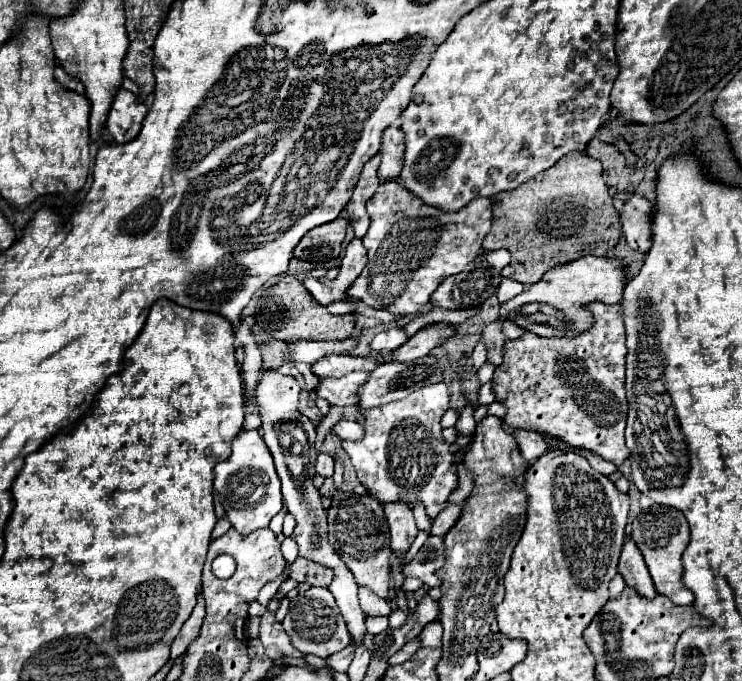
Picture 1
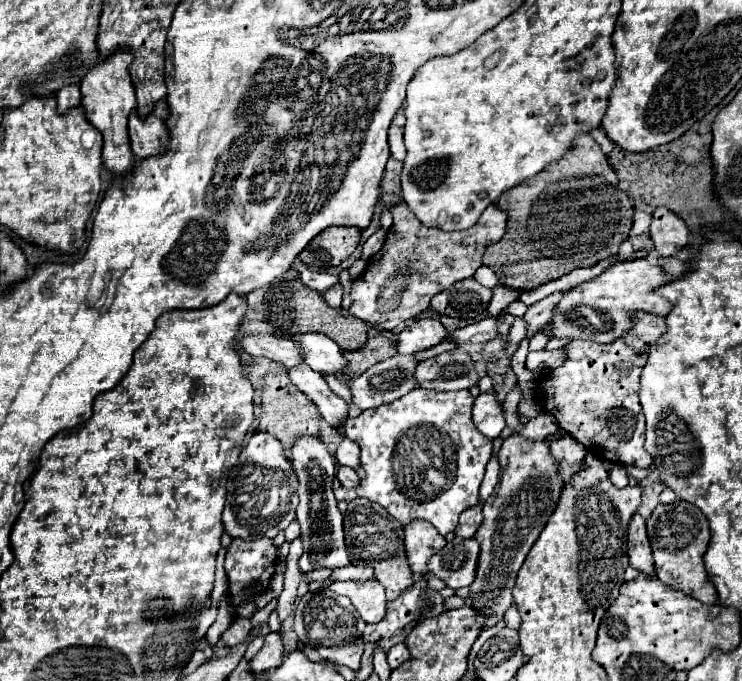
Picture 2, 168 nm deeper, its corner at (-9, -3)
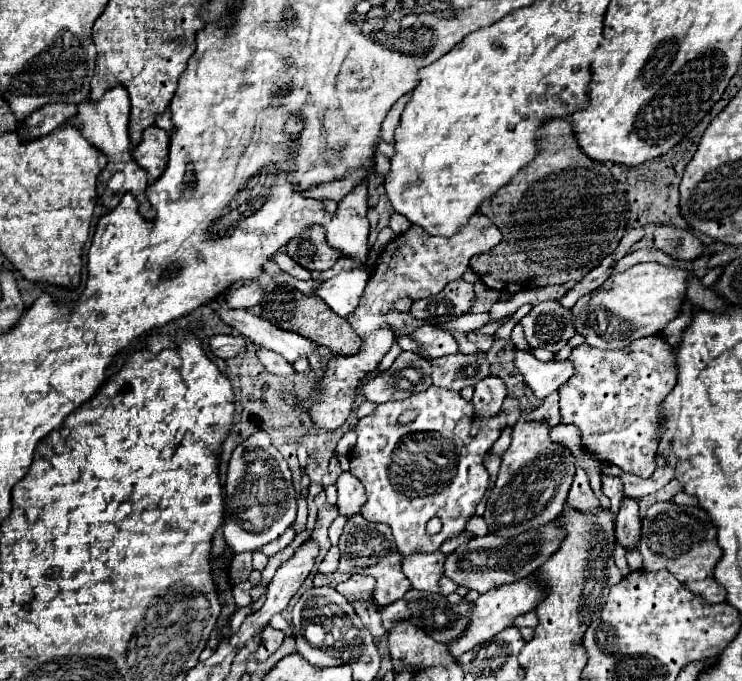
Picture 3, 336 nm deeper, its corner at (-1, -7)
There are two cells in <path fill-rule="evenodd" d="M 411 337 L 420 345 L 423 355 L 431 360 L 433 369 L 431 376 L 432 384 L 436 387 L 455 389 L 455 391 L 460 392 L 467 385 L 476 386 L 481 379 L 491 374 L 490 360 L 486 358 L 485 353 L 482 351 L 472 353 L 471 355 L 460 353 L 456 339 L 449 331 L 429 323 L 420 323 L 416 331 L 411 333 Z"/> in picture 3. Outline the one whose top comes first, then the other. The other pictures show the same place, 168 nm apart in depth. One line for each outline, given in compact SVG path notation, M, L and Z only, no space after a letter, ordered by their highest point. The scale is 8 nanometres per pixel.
M420 323L416 331L411 333L411 337L420 345L423 355L429 359L454 355L460 351L455 337L449 331L429 323Z
M482 351L471 355L458 352L430 360L432 384L436 387L460 392L467 385L476 386L481 379L491 374L490 360Z

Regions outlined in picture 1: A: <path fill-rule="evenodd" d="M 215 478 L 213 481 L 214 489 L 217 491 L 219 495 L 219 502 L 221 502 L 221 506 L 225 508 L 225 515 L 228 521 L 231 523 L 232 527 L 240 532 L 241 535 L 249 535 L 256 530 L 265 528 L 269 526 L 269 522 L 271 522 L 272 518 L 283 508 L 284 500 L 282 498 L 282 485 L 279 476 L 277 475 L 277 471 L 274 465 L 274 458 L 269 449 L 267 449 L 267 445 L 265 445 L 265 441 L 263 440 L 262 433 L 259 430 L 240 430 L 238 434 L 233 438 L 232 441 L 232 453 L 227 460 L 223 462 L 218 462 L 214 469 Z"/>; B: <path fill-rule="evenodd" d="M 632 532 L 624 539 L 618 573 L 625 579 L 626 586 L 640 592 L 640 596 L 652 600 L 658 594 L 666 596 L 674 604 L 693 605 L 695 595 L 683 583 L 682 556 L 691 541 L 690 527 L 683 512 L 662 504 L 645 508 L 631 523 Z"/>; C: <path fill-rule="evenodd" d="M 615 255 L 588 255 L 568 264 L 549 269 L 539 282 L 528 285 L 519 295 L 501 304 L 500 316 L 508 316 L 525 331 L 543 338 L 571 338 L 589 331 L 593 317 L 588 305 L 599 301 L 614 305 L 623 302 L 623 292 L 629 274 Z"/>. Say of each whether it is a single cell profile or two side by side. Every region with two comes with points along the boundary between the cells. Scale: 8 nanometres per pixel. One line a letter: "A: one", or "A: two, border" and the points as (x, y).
A: one
B: two, border (630, 536), (644, 559), (644, 564), (648, 569), (654, 589), (658, 593)
C: one

